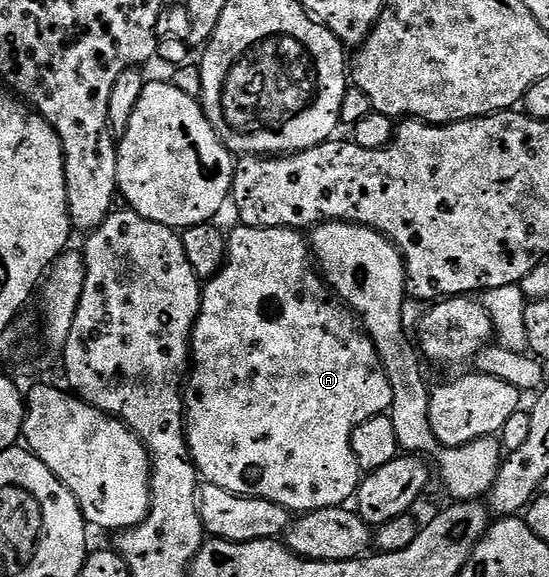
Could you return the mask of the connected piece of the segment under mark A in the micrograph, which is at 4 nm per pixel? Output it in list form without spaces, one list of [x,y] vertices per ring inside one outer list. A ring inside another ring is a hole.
[[[238,226],[238,229],[234,233],[229,233],[226,242],[225,263],[223,263],[222,269],[212,279],[205,281],[202,290],[202,308],[198,312],[198,317],[194,323],[192,367],[188,373],[188,387],[185,389],[184,399],[186,401],[186,441],[190,444],[190,459],[193,460],[195,468],[198,469],[201,479],[205,483],[215,484],[224,490],[234,492],[237,496],[255,496],[261,500],[276,502],[280,506],[289,508],[291,513],[294,514],[315,512],[321,508],[336,508],[355,499],[360,483],[360,469],[356,462],[356,454],[352,454],[352,434],[354,433],[354,427],[358,424],[368,422],[368,418],[389,413],[390,407],[393,406],[392,386],[390,385],[386,369],[381,364],[381,358],[378,356],[376,346],[364,331],[353,309],[335,295],[333,289],[324,279],[322,272],[316,267],[316,260],[312,255],[311,245],[308,243],[307,237],[301,231],[292,228],[247,228],[245,226]]]

